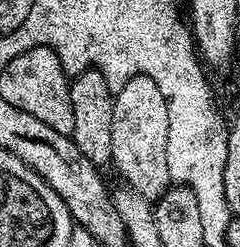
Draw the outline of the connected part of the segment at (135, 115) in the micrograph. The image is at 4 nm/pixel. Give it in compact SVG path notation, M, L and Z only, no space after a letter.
M138 75L129 81L120 91L114 92L115 104L113 105L113 153L111 163L119 170L122 182L131 187L141 197L148 201L160 199L166 193L168 187L172 186L169 177L169 165L165 161L165 145L169 145L169 105L161 89L157 89L157 81L153 77Z

